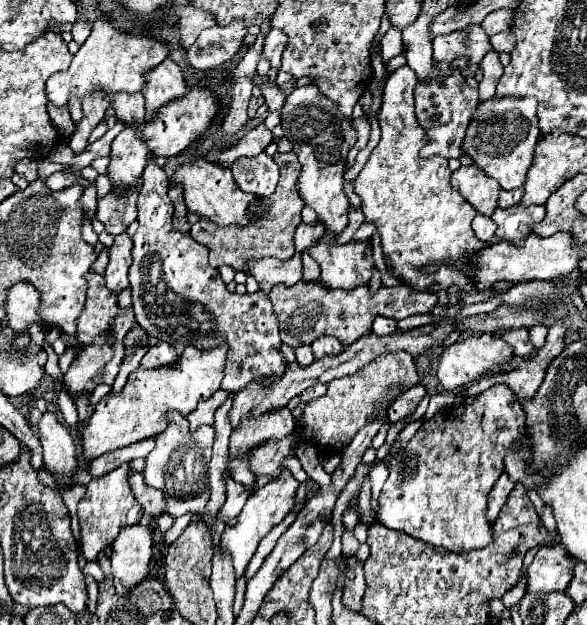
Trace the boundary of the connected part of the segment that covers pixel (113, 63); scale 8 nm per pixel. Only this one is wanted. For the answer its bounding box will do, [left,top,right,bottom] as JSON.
[47,20,169,106]

